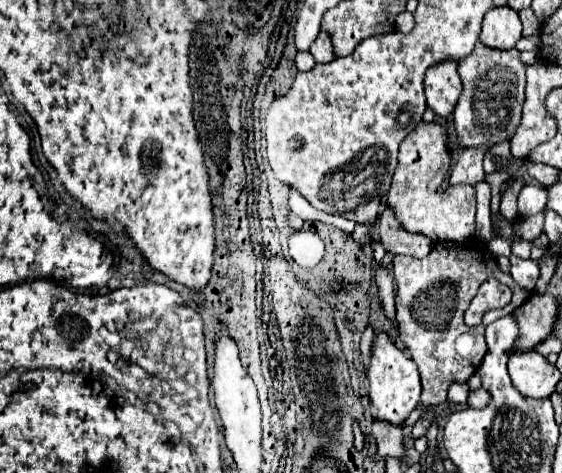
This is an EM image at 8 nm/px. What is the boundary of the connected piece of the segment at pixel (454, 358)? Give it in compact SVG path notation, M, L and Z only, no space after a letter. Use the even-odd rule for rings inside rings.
M473 237L465 243L441 241L435 243L433 251L425 259L415 259L407 255L395 255L393 277L397 281L397 323L399 337L411 351L411 359L419 367L421 375L421 405L425 409L443 405L447 401L447 389L451 383L467 383L467 379L477 371L477 365L487 353L485 327L487 323L515 311L527 299L527 293L511 279L511 275L501 273L495 255L489 251L487 243ZM489 277L505 283L513 291L513 299L505 309L489 311L481 325L469 327L463 315L475 297L479 285Z

